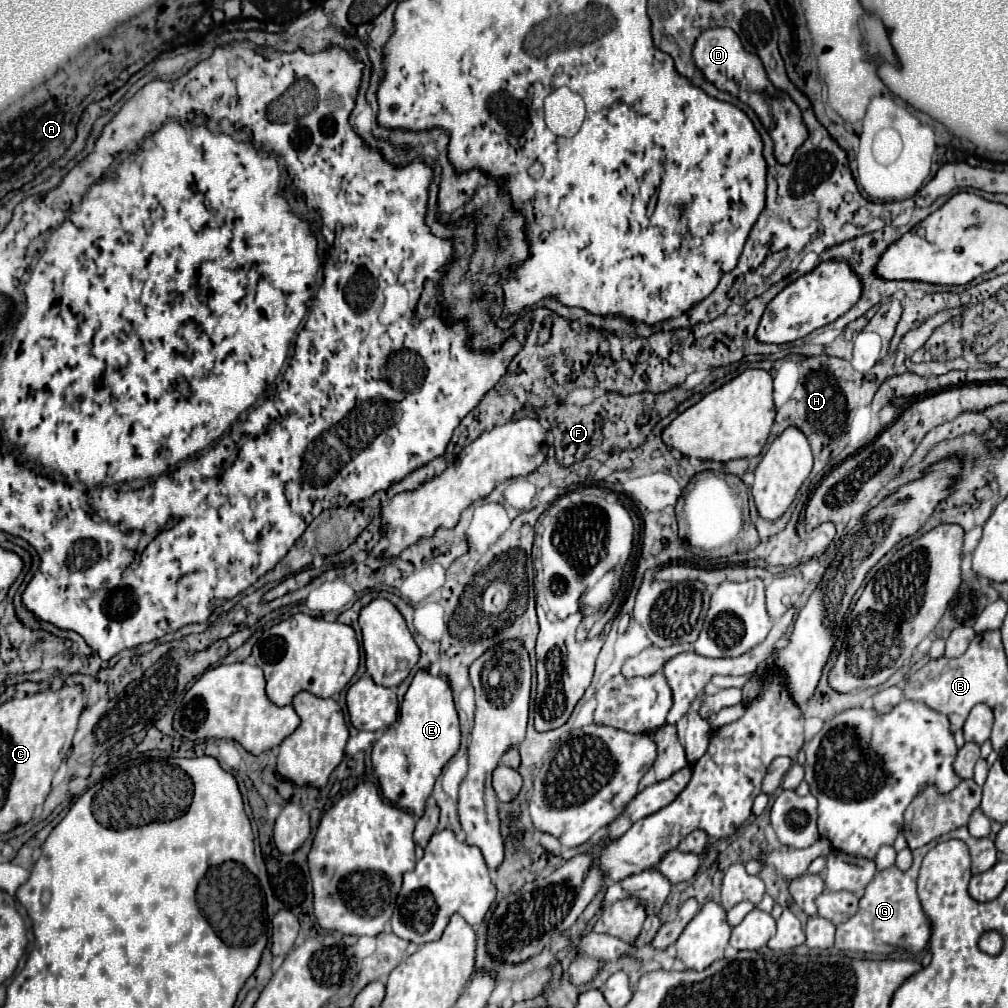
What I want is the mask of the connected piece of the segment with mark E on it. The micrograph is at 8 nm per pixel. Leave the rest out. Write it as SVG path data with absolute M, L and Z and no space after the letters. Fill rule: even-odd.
M418 670L404 694L400 706L400 716L372 748L372 766L378 776L382 794L386 800L394 802L398 808L424 814L426 798L430 796L436 778L440 776L444 764L460 748L460 728L458 712L454 708L452 688L446 676L432 676L428 670Z

